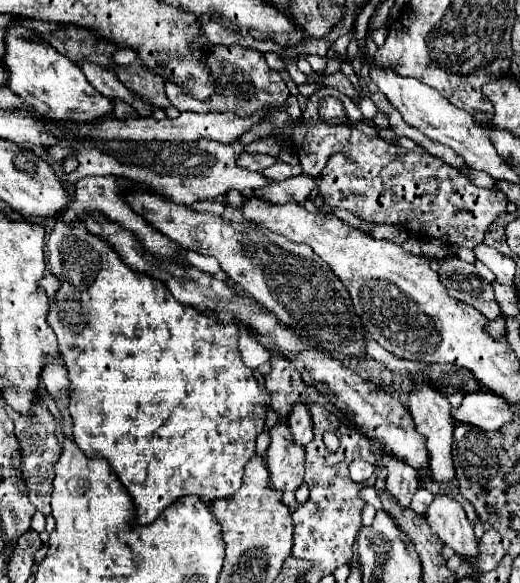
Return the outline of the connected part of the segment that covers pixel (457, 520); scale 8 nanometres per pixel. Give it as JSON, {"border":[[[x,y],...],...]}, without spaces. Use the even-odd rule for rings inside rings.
{"border":[[[437,494],[435,500],[429,504],[427,520],[433,532],[457,554],[477,554],[473,524],[467,520],[463,506],[453,496]]]}

